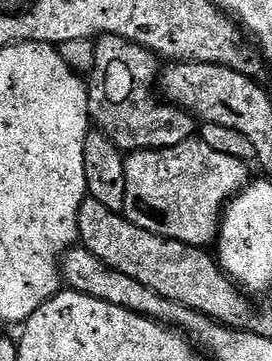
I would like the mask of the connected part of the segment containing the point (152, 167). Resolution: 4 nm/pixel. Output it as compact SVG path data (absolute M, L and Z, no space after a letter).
M190 139L179 143L174 149L143 149L133 151L125 158L127 175L127 199L124 217L135 227L151 231L160 237L166 237L179 243L209 247L218 240L221 227L221 214L226 204L233 200L251 180L251 174L240 157L223 155L200 139Z

